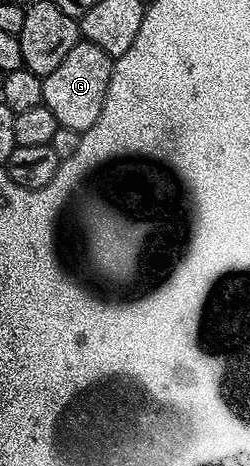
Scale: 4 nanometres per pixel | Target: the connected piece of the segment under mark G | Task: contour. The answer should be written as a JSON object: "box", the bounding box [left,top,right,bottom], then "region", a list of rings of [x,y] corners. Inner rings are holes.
{"box":[42,38,112,130],"region":[[[85,38],[79,39],[78,44],[64,54],[64,62],[44,77],[42,89],[43,101],[56,114],[61,127],[85,130],[95,124],[96,118],[101,117],[100,110],[106,107],[111,71],[112,58],[109,54]]]}

